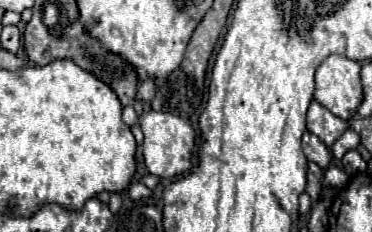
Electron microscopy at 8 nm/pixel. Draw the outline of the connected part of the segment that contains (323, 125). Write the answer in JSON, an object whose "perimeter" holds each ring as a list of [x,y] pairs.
{"perimeter":[[[318,101],[310,103],[308,109],[308,121],[306,127],[310,133],[314,133],[316,137],[320,137],[328,147],[348,129],[348,123],[342,121],[340,117],[332,115],[324,105],[320,105]]]}

